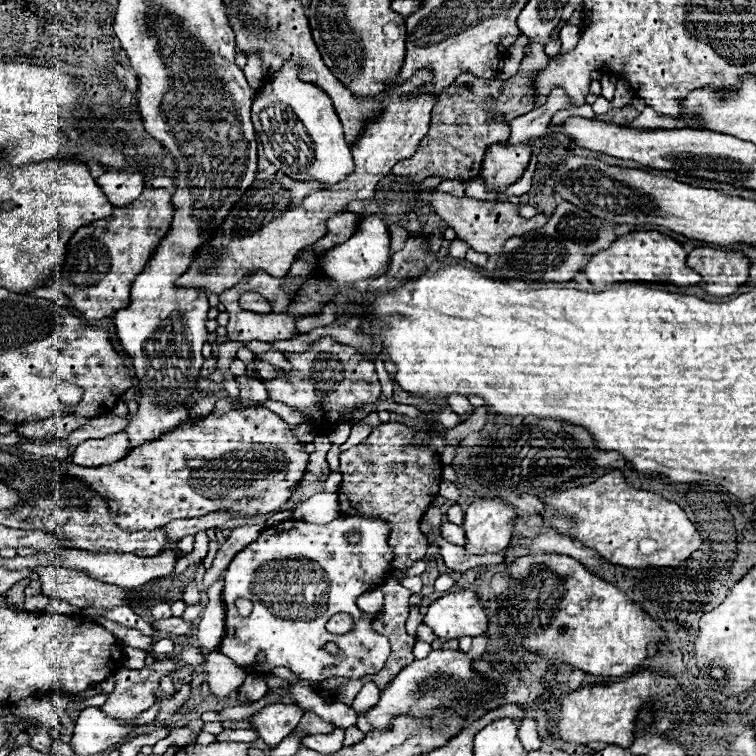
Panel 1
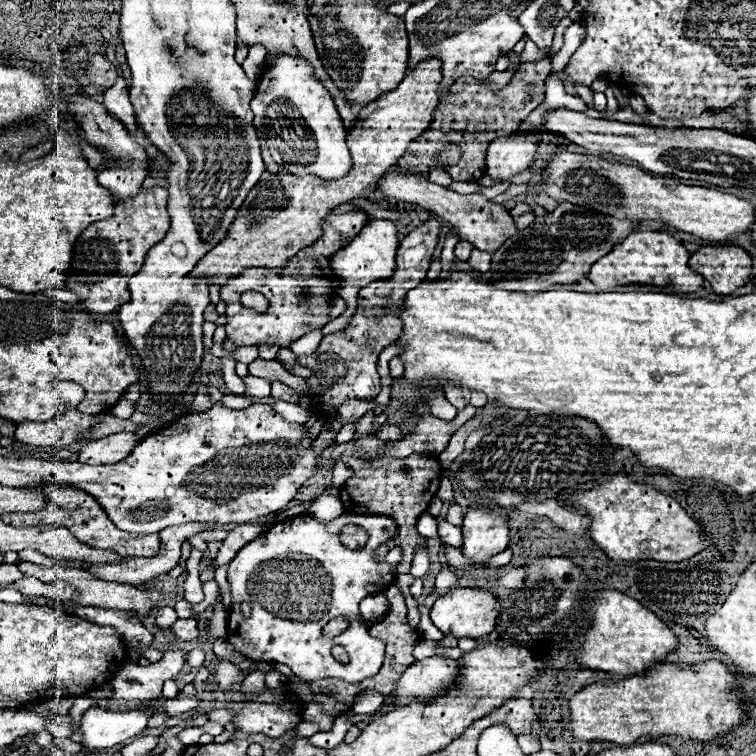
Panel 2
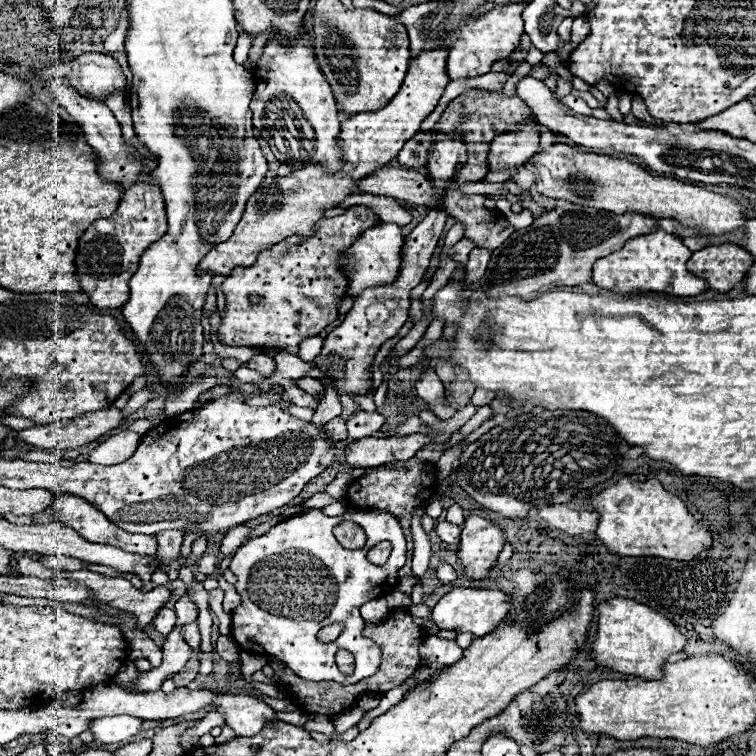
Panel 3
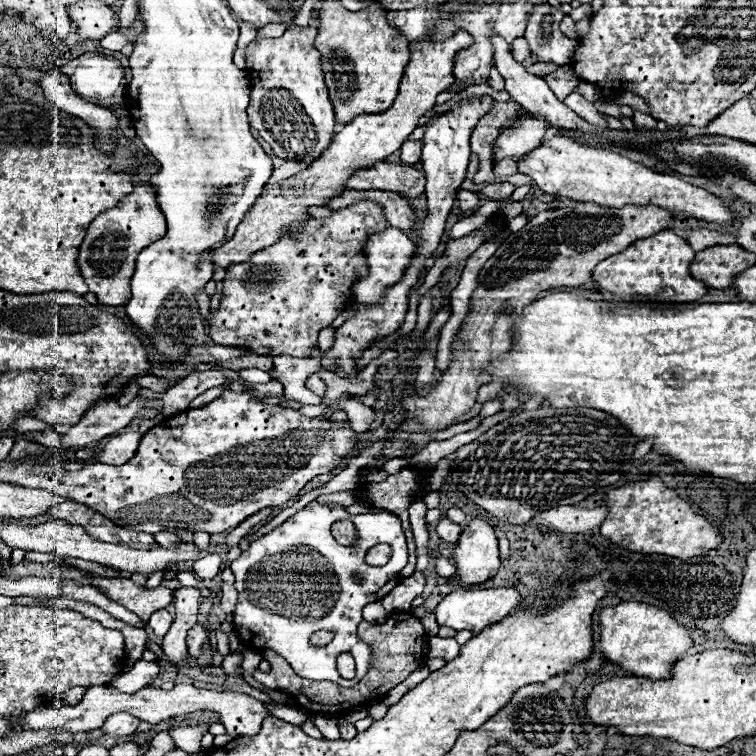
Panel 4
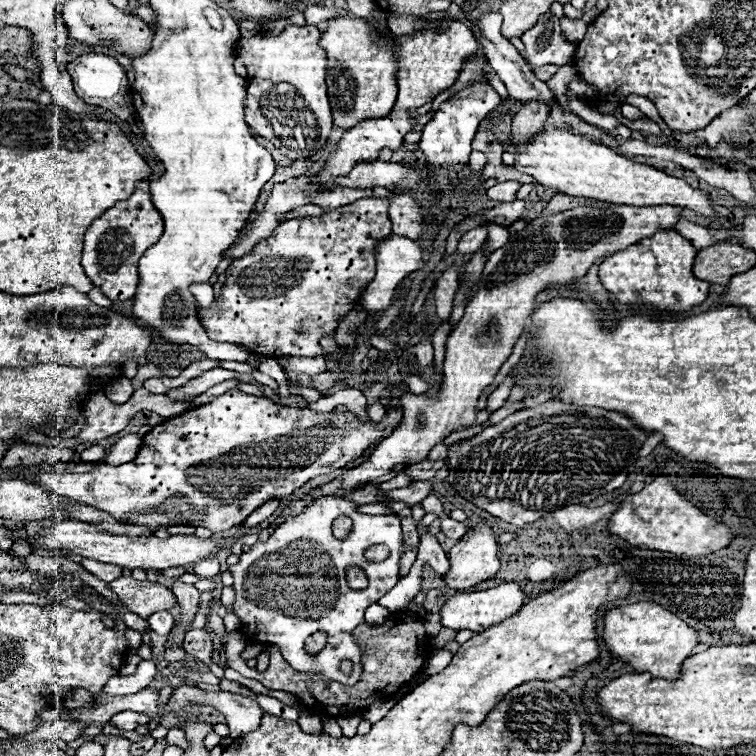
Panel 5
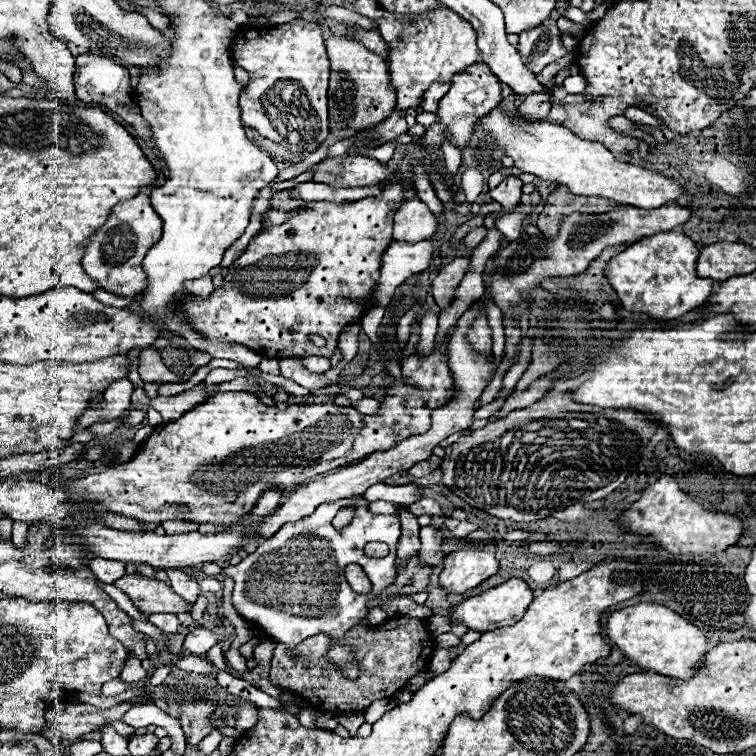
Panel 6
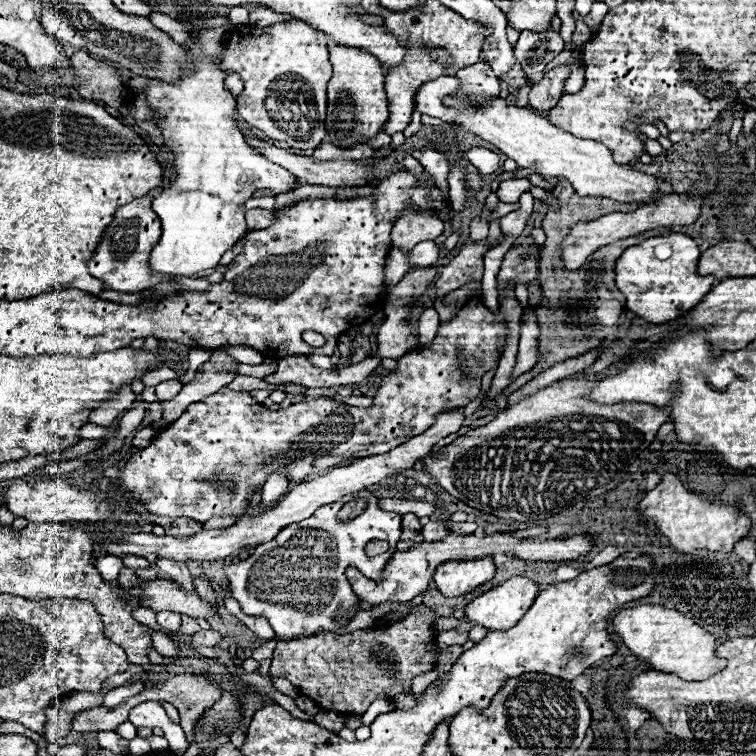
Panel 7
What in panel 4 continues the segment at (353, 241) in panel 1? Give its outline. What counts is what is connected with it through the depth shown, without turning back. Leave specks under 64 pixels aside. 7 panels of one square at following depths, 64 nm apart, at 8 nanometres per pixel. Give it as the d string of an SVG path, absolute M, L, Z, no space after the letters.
M388 226L386 230L374 232L372 236L368 236L366 246L364 246L368 272L366 272L366 276L360 276L360 280L356 280L356 284L352 286L354 302L376 304L376 300L380 300L380 296L384 296L384 288L388 288L388 284L396 284L400 280L400 276L404 274L404 268L408 266L408 260L412 258L412 252L414 252L412 240L398 228Z

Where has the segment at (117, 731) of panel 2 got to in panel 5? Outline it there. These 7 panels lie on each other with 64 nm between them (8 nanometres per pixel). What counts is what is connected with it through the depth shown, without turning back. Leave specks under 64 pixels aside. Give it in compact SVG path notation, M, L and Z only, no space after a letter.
M118 712L110 718L110 724L118 730L136 730L140 724L146 724L148 716L140 716L136 712Z

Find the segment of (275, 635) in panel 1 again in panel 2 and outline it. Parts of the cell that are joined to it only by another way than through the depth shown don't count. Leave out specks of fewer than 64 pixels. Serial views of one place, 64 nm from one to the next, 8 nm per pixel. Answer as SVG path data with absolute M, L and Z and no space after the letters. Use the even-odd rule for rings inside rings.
M342 514L330 522L296 516L272 526L268 532L240 548L228 564L228 584L234 602L228 614L226 642L236 654L252 662L286 664L294 676L306 682L322 678L360 682L374 676L382 668L386 642L368 634L368 624L362 618L358 604L362 598L388 588L388 582L394 582L400 548L388 550L388 556L382 562L374 558L376 548L394 536L394 520L378 514ZM346 524L362 526L368 532L364 548L350 550L340 542L338 534ZM240 602L252 604L250 618L240 614ZM334 616L346 616L350 628L340 636L328 638L322 634L322 628ZM336 644L346 648L350 656L348 664L334 660L330 654L330 648Z

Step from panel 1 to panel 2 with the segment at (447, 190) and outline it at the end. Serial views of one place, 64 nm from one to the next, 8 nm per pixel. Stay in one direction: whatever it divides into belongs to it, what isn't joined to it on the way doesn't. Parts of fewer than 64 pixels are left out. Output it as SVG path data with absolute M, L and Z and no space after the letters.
M452 182L446 188L450 188L452 192L458 192L458 194L470 194L470 192L476 192L478 186L480 184L476 184L476 182Z

